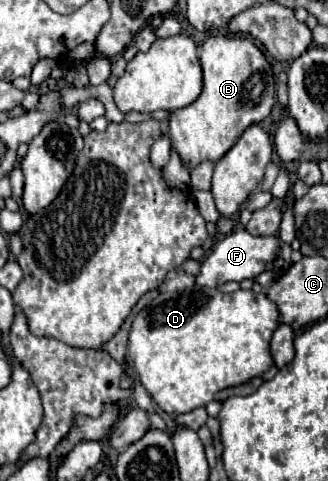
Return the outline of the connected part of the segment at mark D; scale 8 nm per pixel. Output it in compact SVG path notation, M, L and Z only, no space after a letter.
M194 289L190 293L160 293L148 307L144 307L140 313L136 313L136 317L132 321L132 329L130 329L130 339L128 339L128 357L132 359L132 365L138 373L140 383L146 387L146 391L150 393L150 397L162 411L188 413L192 409L208 405L218 391L222 391L226 387L242 385L242 383L250 381L252 377L260 377L274 363L270 357L270 337L276 327L278 327L278 309L264 293L254 293L254 291L244 291L244 289L238 289L236 293L232 293L232 297L220 293L218 289Z

